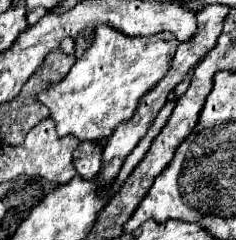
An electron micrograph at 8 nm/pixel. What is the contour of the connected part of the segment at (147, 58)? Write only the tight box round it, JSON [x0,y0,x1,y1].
[38,24,180,142]

